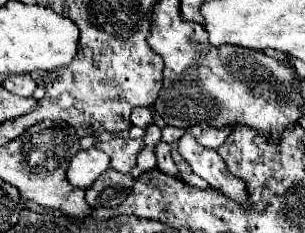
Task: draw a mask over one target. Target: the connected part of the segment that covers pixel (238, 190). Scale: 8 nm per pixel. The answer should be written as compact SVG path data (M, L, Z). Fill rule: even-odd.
M185 131L179 139L179 153L181 157L191 165L193 173L197 173L201 179L205 179L211 187L223 191L231 199L245 203L247 189L241 179L235 179L221 161L219 153L213 149L205 149L201 143L195 141L195 137Z

